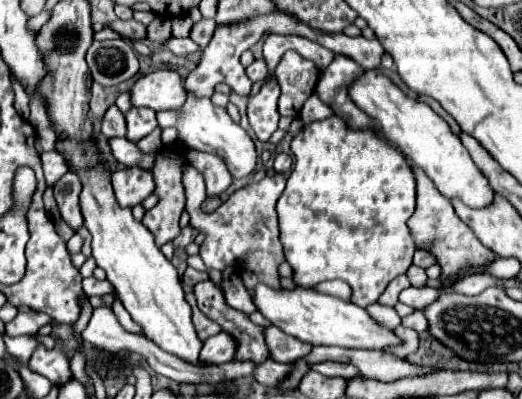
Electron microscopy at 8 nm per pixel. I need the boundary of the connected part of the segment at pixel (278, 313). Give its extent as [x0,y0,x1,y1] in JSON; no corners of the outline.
[253,284,401,350]

